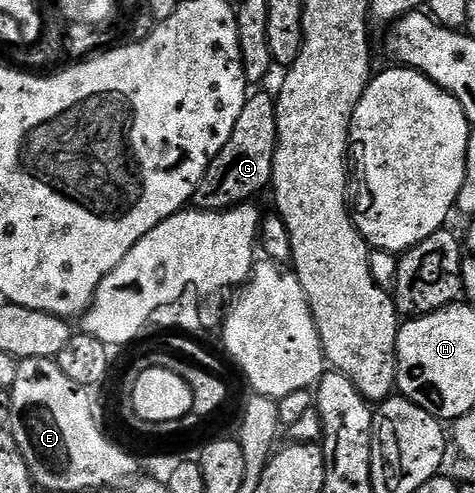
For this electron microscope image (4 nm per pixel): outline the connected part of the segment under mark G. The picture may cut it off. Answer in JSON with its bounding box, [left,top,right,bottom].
[195,93,279,210]

